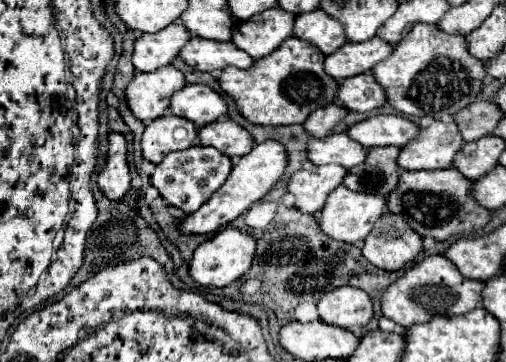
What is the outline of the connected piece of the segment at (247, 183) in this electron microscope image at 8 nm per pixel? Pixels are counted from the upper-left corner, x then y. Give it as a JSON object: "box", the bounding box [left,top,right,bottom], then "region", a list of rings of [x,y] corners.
{"box":[180,140,288,234],"region":[[[266,140],[256,144],[246,156],[240,158],[240,162],[232,168],[228,180],[216,190],[216,194],[198,212],[182,220],[180,230],[184,234],[208,234],[232,224],[240,214],[244,214],[244,210],[248,210],[254,202],[258,202],[276,186],[276,182],[284,176],[286,168],[288,168],[288,152],[280,142]]]}

